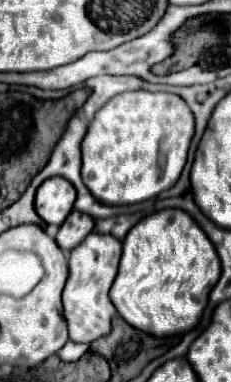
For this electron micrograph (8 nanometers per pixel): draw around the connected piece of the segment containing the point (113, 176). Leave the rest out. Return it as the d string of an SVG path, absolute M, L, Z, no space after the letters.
M130 91L112 97L92 119L88 133L82 141L82 179L90 193L106 205L130 205L152 199L170 189L188 157L188 147L194 137L194 115L182 97L174 93Z

